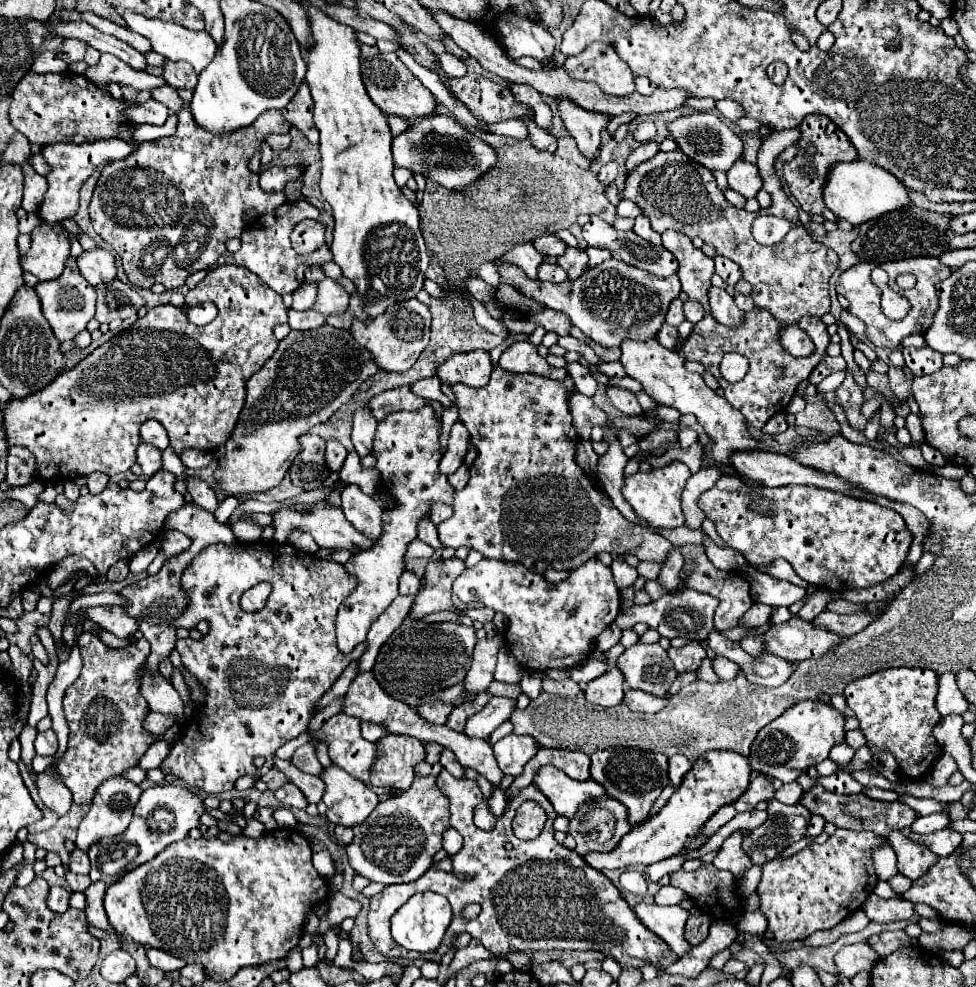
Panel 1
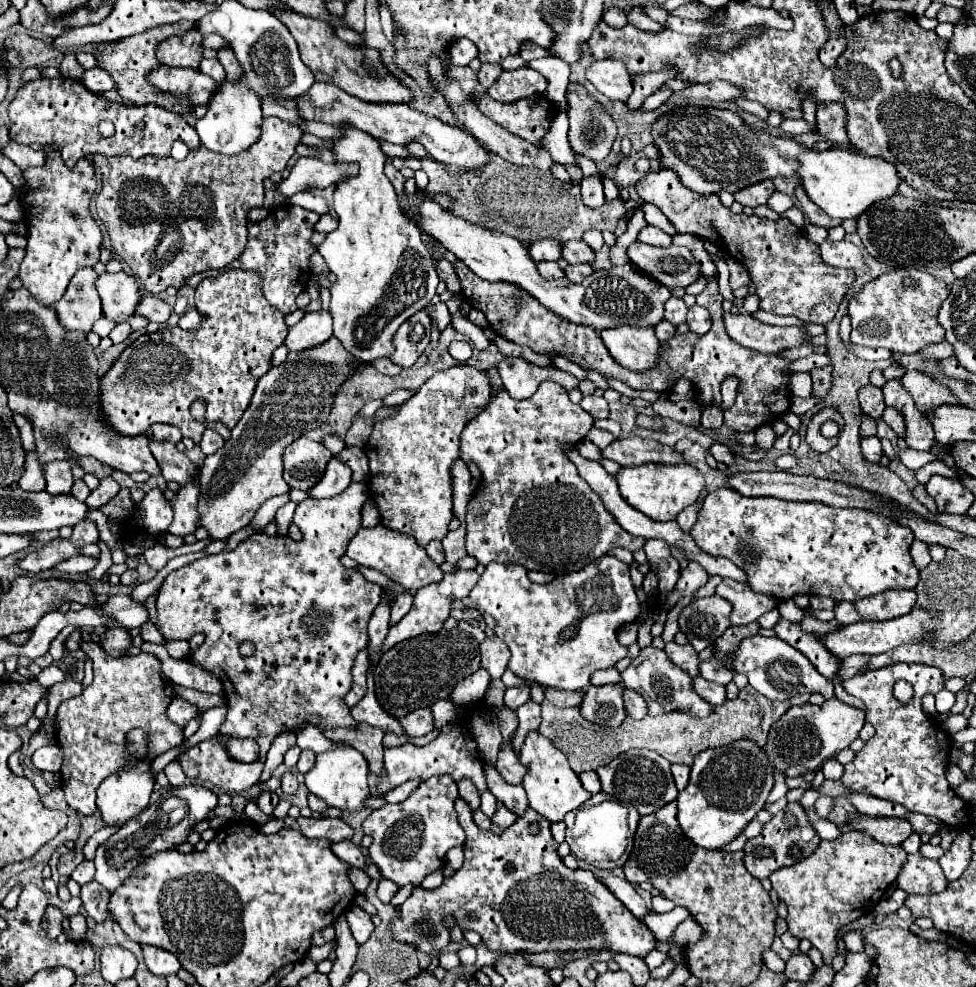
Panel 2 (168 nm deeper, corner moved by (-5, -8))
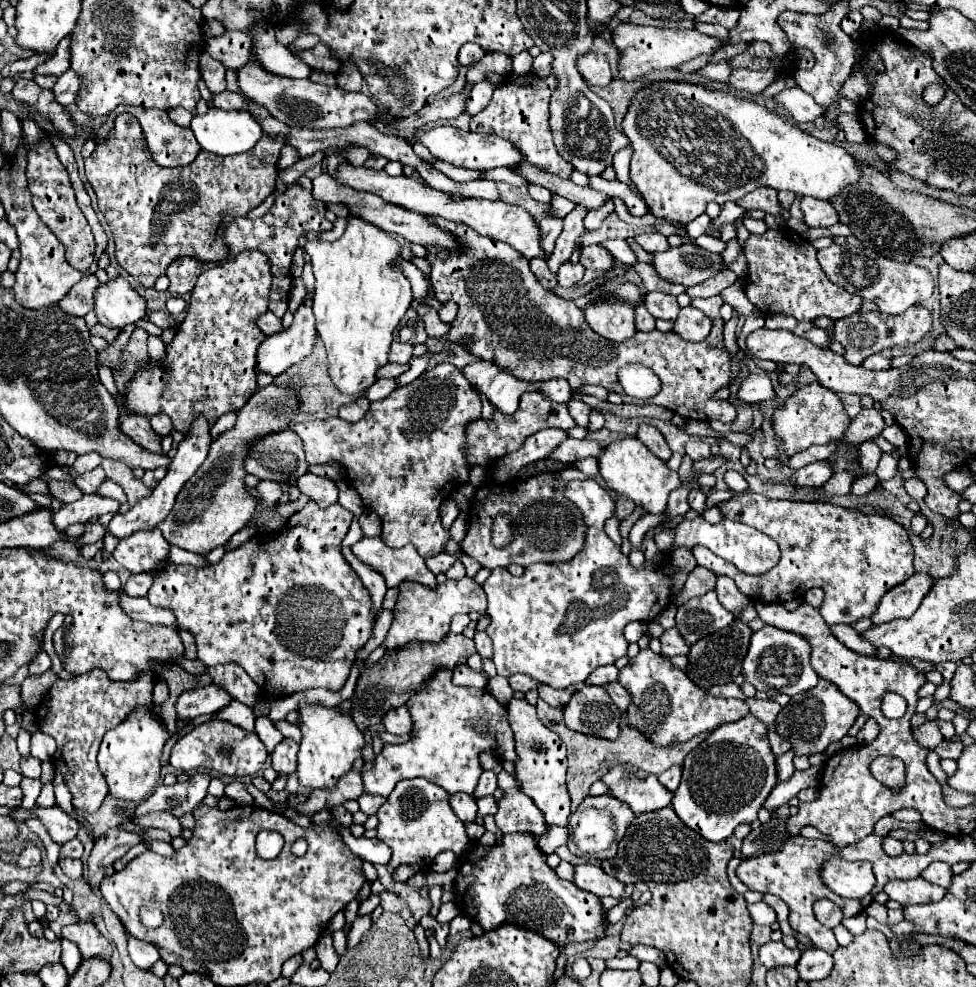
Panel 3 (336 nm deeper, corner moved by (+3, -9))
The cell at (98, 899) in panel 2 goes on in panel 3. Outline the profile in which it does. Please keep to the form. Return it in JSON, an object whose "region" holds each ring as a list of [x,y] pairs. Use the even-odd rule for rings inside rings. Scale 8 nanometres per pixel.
{"region":[[[122,826],[108,828],[94,842],[92,854],[88,858],[88,880],[90,880],[90,884],[94,884],[94,886],[100,884],[104,878],[104,868],[110,866],[112,862],[116,862],[118,858],[122,858],[128,848],[132,848],[134,844],[140,844],[140,842],[142,842],[142,836],[138,832],[124,830]]]}

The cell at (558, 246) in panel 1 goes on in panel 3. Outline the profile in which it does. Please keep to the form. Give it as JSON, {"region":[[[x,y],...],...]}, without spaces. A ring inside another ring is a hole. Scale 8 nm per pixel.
{"region":[[[584,246],[582,248],[582,256],[580,256],[580,264],[584,268],[604,272],[604,270],[612,268],[614,256],[604,246]]]}

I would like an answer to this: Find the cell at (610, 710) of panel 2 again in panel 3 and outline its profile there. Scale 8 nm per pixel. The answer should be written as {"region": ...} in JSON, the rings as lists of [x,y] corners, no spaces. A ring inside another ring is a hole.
{"region":[[[582,684],[564,706],[564,724],[580,734],[614,740],[620,732],[620,710],[602,686]]]}

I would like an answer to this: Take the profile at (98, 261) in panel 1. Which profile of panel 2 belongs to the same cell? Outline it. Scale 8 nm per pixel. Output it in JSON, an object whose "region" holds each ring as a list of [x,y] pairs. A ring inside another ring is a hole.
{"region":[[[120,271],[120,273],[102,273],[96,279],[96,289],[102,299],[102,311],[104,317],[124,323],[128,321],[132,329],[142,329],[148,325],[146,319],[134,317],[136,301],[140,301],[138,283],[132,275]]]}

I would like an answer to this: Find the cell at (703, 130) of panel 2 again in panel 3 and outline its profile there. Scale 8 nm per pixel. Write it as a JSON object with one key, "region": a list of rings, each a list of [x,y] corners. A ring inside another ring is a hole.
{"region":[[[658,80],[644,86],[630,100],[628,112],[622,120],[622,132],[634,150],[630,168],[632,184],[644,196],[654,216],[682,224],[690,224],[696,216],[704,214],[708,202],[738,202],[744,194],[754,192],[760,186],[830,200],[844,186],[860,180],[858,162],[842,146],[834,146],[806,134],[790,120],[784,120],[778,112],[770,112],[754,100],[698,84]]]}

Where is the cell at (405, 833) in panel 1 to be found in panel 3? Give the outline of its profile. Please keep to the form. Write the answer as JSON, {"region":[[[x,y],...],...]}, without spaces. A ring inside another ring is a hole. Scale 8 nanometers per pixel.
{"region":[[[412,778],[396,784],[394,792],[390,792],[388,800],[378,810],[378,838],[392,848],[392,860],[388,864],[388,872],[394,872],[400,864],[418,864],[422,870],[430,868],[430,862],[444,850],[452,850],[456,856],[464,856],[470,852],[472,840],[466,836],[464,824],[452,812],[448,804],[450,794],[424,780]]]}

